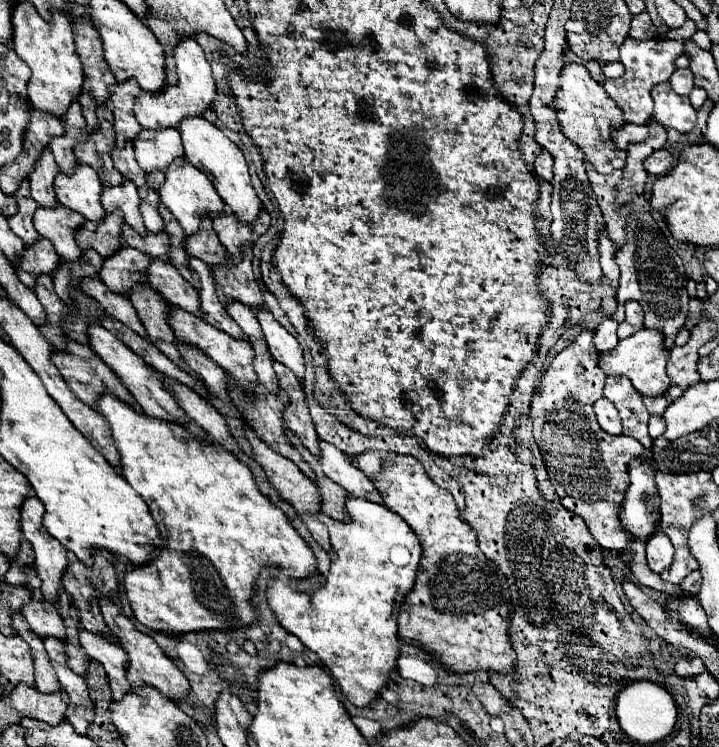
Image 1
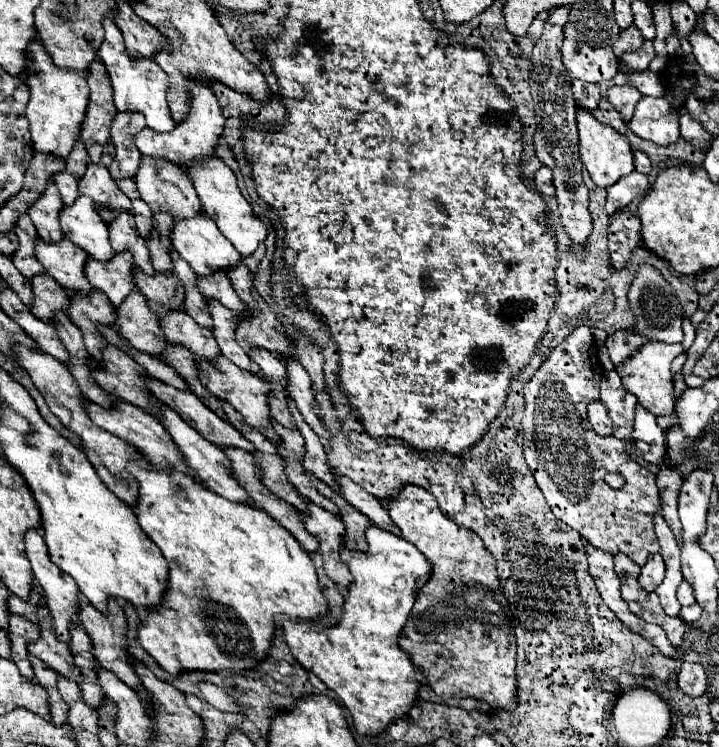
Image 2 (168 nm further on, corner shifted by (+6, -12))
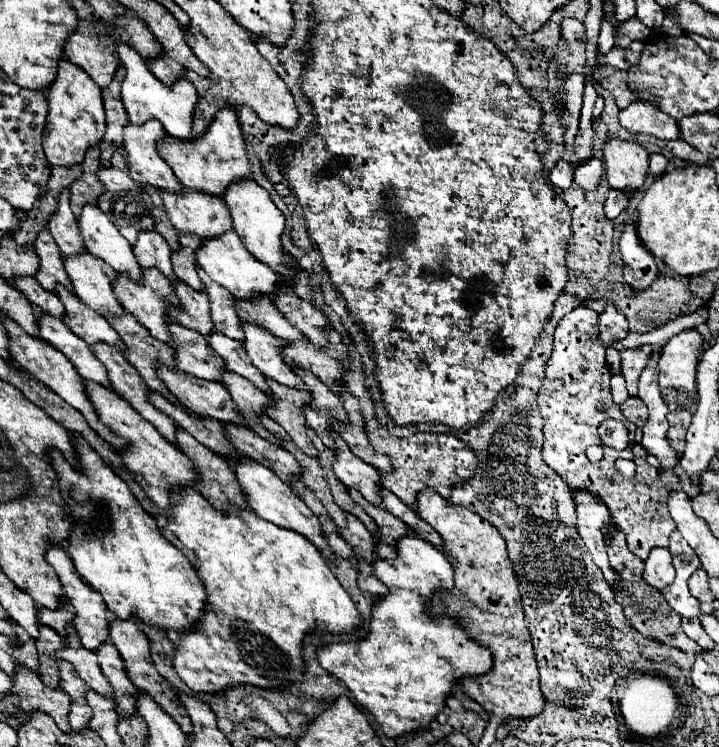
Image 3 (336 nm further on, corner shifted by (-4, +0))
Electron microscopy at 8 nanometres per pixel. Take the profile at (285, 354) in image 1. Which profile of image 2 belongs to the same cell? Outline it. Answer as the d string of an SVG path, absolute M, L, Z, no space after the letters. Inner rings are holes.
M282 360L282 362L288 372L288 380L286 380L284 388L288 390L288 394L296 402L296 406L298 406L302 418L308 422L308 426L322 440L328 440L328 432L324 430L324 426L316 414L318 410L316 410L316 402L314 402L314 394L312 394L312 382L310 382L306 368L298 360Z

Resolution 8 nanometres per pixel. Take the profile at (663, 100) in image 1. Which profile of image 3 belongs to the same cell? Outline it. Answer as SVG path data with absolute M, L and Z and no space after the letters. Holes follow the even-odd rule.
M644 100L620 110L618 120L628 132L644 132L662 140L676 140L680 136L678 122Z

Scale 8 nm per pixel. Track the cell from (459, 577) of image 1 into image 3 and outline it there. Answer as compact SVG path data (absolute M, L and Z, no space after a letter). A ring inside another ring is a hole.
M432 488L418 494L416 506L418 516L444 538L444 552L458 558L454 564L456 586L450 592L440 592L434 596L430 604L432 614L446 612L462 620L462 626L466 626L464 630L494 656L494 668L488 674L464 678L458 686L490 714L490 728L496 722L502 724L510 718L528 720L538 716L546 700L540 690L536 654L532 648L530 630L524 622L518 580L508 558L504 538L488 520L468 508L450 504L450 500L442 498Z

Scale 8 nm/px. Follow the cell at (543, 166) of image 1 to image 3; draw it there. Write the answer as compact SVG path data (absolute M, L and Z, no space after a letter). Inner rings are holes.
M560 160L552 172L550 172L550 182L554 184L554 188L570 188L572 186L572 176L574 176L574 168L568 160Z

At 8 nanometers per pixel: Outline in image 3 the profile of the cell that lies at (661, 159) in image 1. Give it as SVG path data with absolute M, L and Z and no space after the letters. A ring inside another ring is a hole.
M612 190L606 198L606 204L604 204L604 212L606 212L606 218L614 220L626 206L628 206L628 196L624 192L618 192L618 190Z

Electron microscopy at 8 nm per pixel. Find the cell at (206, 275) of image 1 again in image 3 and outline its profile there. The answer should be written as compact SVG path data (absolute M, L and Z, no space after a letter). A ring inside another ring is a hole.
M242 324L244 326L244 348L252 360L252 364L268 378L288 386L288 388L300 388L308 390L306 384L294 374L294 370L282 360L280 352L286 346L284 340L278 340L276 336L270 336L270 332L254 326L254 324Z

